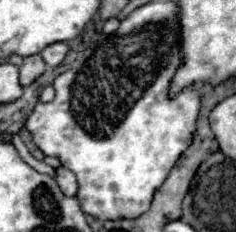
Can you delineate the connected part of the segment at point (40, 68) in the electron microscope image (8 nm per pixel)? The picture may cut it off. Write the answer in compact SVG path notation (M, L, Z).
M34 54L34 56L28 56L24 58L24 64L20 66L20 84L22 86L28 86L32 84L38 76L42 76L46 72L46 64L42 60L40 54Z

